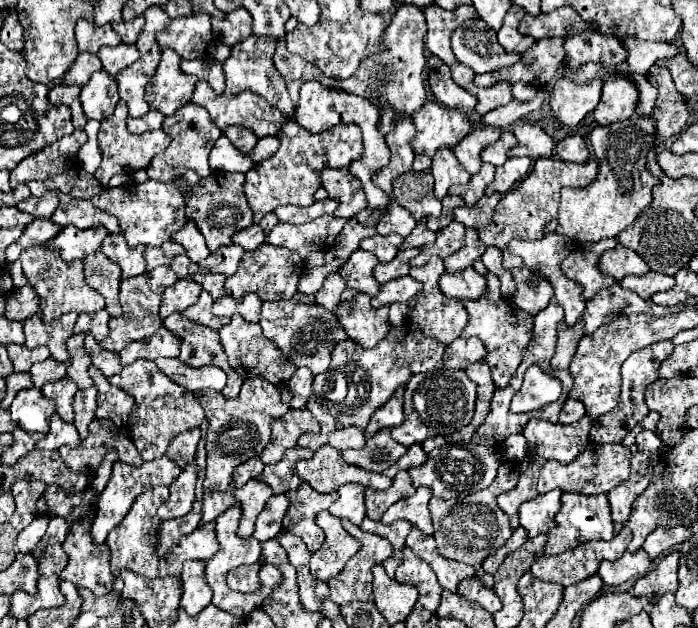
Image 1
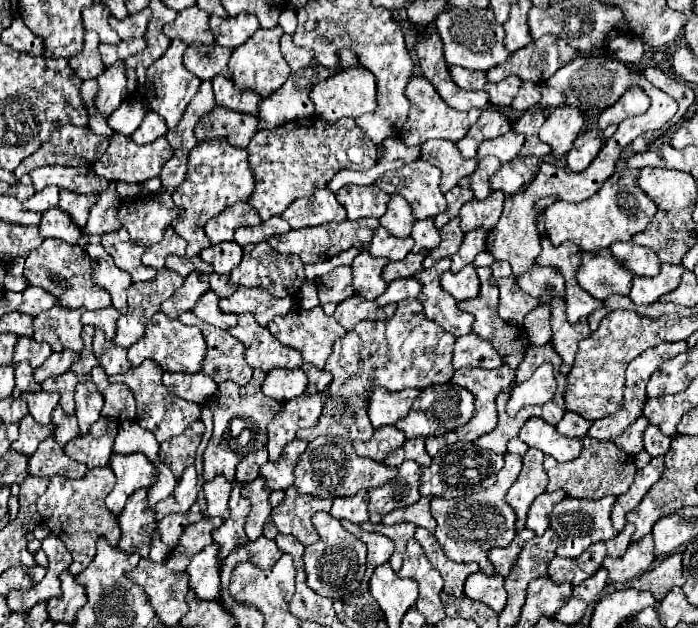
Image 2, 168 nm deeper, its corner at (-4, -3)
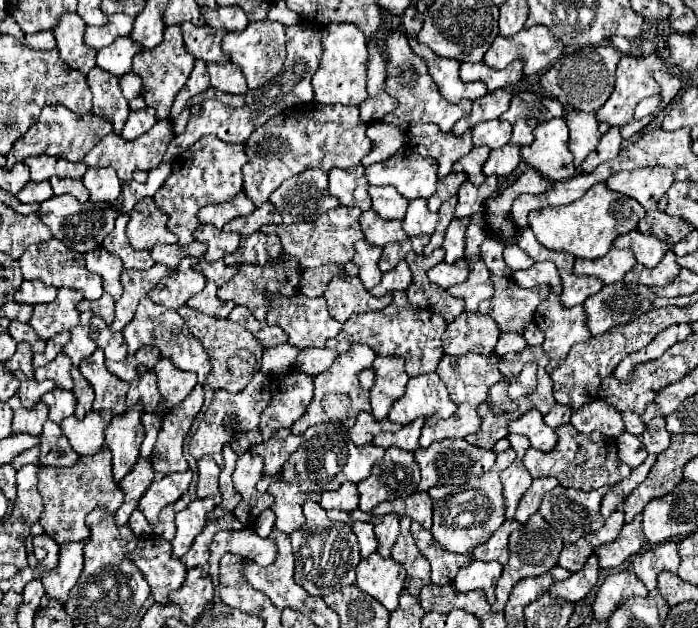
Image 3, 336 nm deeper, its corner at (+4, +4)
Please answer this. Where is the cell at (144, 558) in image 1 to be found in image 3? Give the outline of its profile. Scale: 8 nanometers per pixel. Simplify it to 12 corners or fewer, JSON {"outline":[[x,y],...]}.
{"outline":[[140,457],[132,473],[120,481],[124,503],[116,525],[124,527],[140,497],[154,481],[150,461]]}

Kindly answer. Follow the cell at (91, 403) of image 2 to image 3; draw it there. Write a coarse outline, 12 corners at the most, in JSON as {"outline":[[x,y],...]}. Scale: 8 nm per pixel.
{"outline":[[72,367],[74,395],[78,399],[76,417],[92,409],[94,391],[88,381]]}

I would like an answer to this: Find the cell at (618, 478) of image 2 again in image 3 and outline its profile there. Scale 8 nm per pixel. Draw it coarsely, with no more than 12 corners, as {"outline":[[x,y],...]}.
{"outline":[[572,425],[550,453],[528,449],[532,477],[562,487],[612,487],[630,475],[616,441]]}

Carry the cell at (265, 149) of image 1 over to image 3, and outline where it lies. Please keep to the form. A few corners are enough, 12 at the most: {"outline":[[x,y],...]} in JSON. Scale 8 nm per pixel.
{"outline":[[212,135],[176,159],[154,203],[184,247],[200,207],[242,191],[244,145]]}

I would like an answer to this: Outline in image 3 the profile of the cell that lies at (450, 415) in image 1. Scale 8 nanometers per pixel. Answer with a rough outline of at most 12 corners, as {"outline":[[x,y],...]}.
{"outline":[[436,373],[408,381],[394,423],[448,419],[456,403]]}

